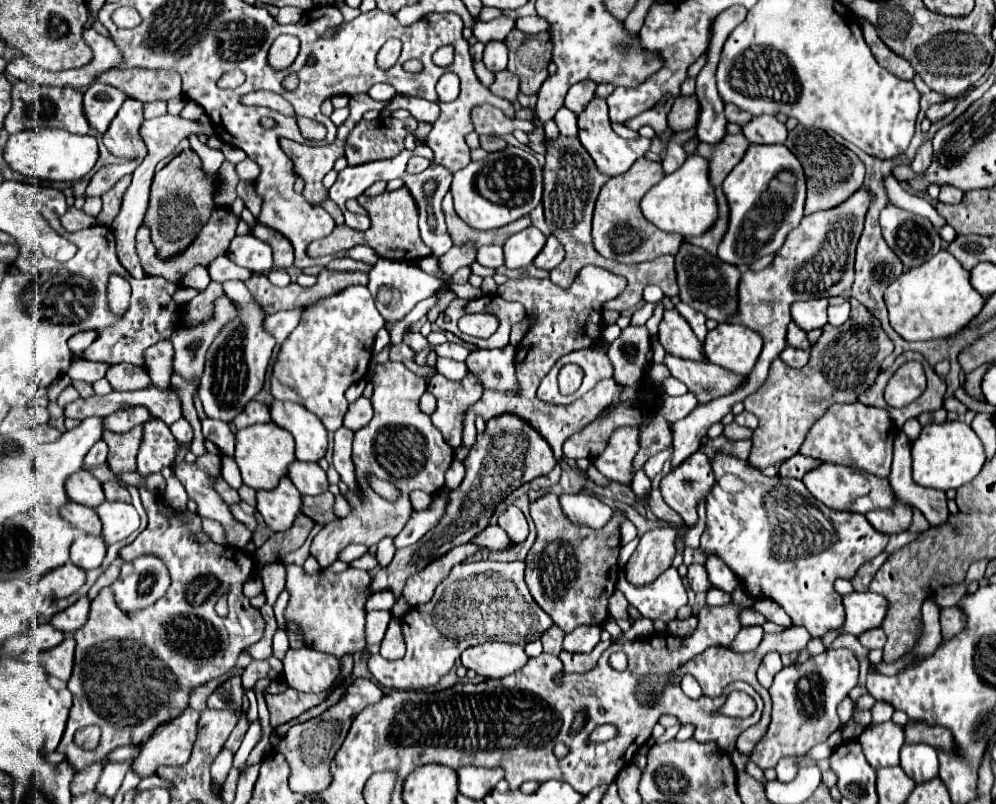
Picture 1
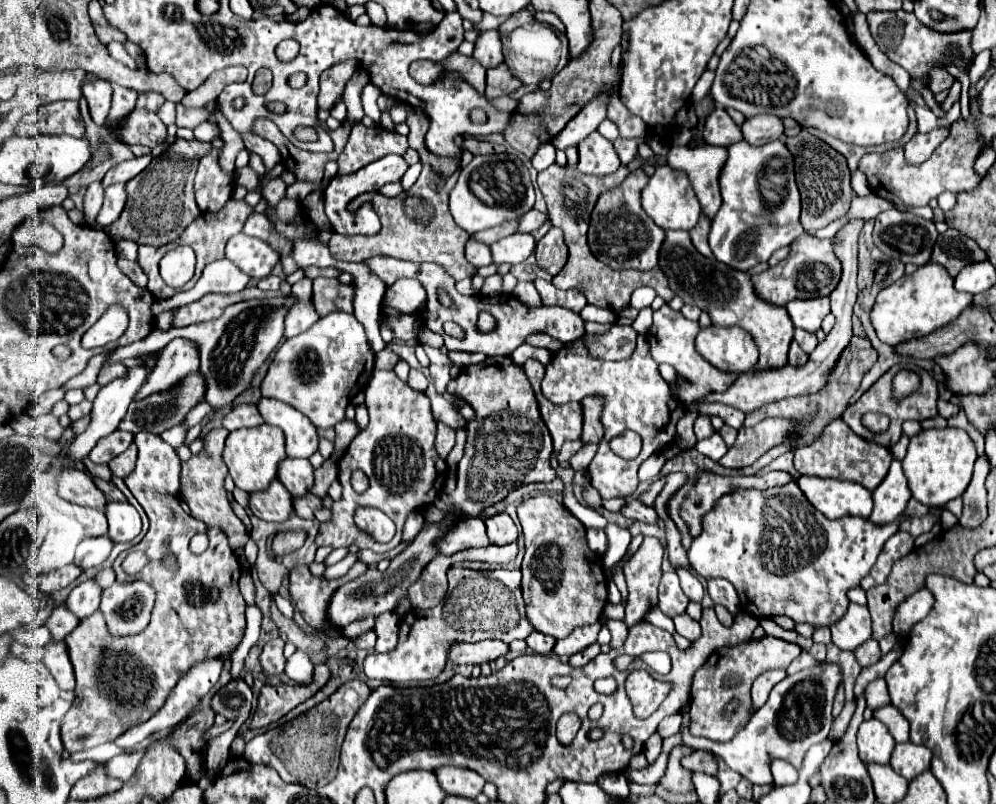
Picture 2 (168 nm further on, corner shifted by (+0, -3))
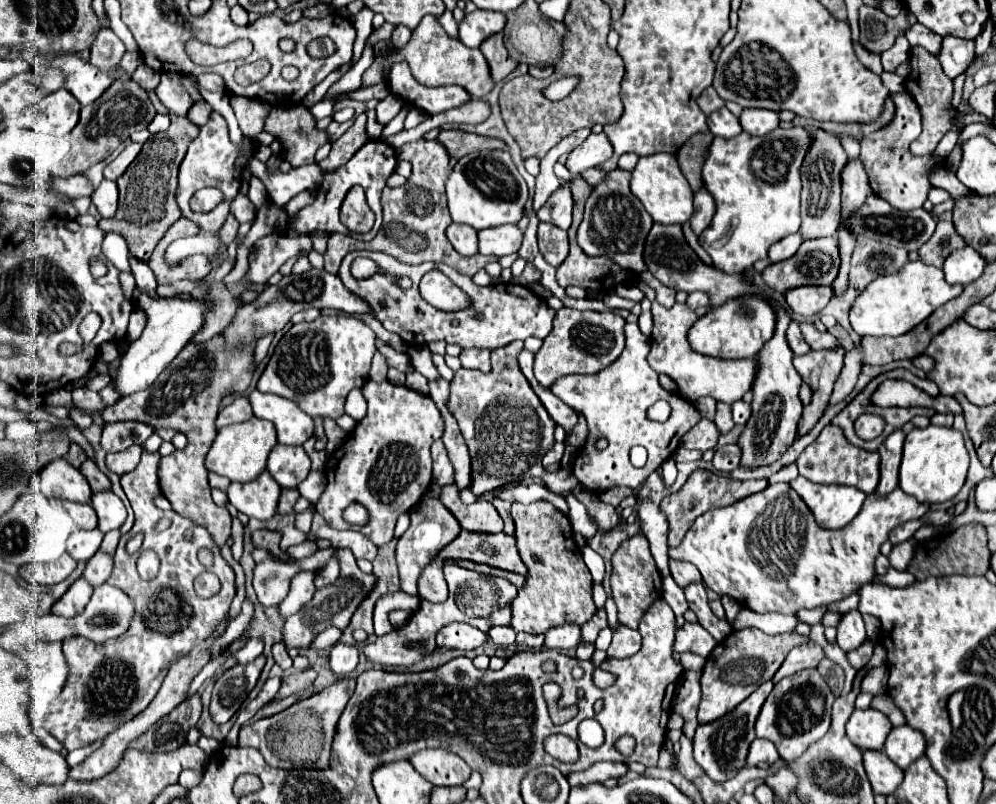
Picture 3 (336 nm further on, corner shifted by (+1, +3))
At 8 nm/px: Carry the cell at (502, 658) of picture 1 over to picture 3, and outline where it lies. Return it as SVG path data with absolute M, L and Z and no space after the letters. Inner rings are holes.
M451 623L443 627L436 636L436 645L459 651L473 651L489 641L489 635L465 625L465 623Z

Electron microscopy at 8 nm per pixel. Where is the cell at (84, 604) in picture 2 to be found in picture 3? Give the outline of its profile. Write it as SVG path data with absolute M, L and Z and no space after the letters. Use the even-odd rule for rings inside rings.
M97 551L89 561L87 561L87 567L83 571L83 579L87 579L87 583L95 589L99 585L103 585L109 575L111 575L111 569L113 569L113 557Z

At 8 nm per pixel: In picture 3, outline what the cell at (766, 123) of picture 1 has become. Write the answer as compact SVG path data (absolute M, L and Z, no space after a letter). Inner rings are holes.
M743 109L739 121L749 135L767 135L779 127L779 113L769 109Z

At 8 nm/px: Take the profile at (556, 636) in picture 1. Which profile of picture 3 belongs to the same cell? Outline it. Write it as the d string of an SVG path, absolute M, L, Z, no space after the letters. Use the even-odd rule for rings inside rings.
M517 633L517 645L523 647L531 647L531 649L539 649L543 647L545 635L535 635L535 633Z

